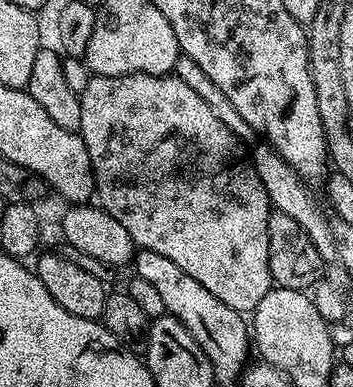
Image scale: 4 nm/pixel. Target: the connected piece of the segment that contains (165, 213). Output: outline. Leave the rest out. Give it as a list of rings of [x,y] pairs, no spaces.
[[[136,73],[135,75],[121,75],[120,77],[104,77],[96,75],[90,78],[88,85],[79,94],[80,101],[80,129],[84,145],[88,149],[90,164],[94,170],[94,190],[96,199],[100,206],[116,217],[128,229],[128,234],[132,237],[138,249],[160,253],[163,257],[168,257],[172,265],[180,265],[188,277],[193,277],[195,281],[200,281],[212,297],[217,297],[219,301],[224,301],[232,309],[243,313],[252,313],[256,305],[260,305],[264,295],[270,291],[272,284],[270,281],[270,270],[268,269],[268,217],[272,206],[268,193],[265,192],[264,185],[261,184],[260,177],[257,176],[256,169],[248,158],[248,151],[238,138],[234,136],[226,125],[222,125],[218,117],[208,109],[208,104],[189,85],[184,85],[173,73],[168,75],[145,75]]]

